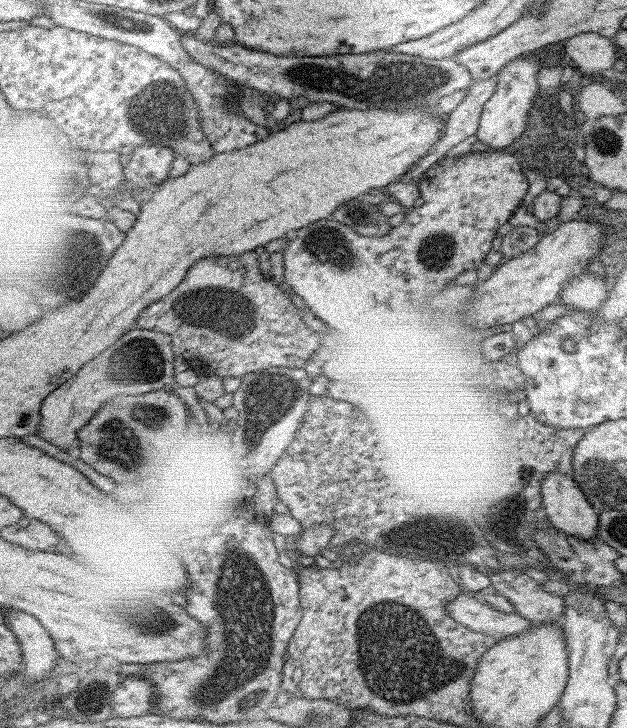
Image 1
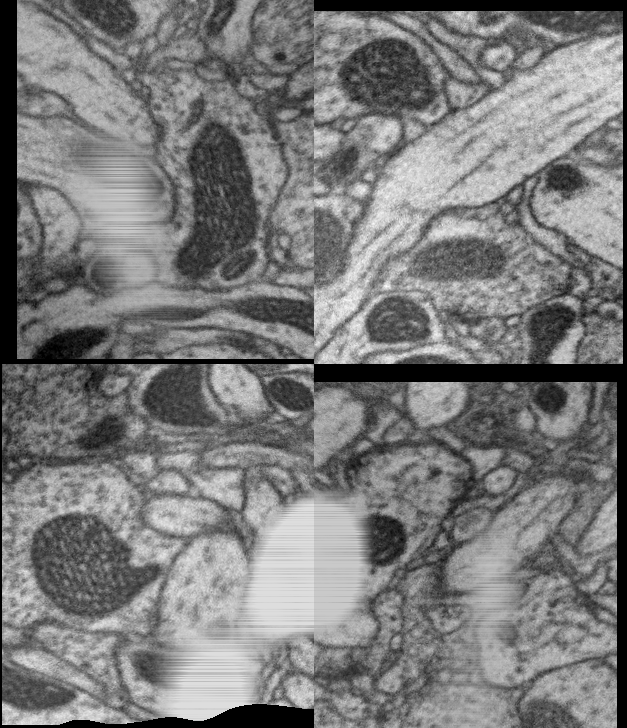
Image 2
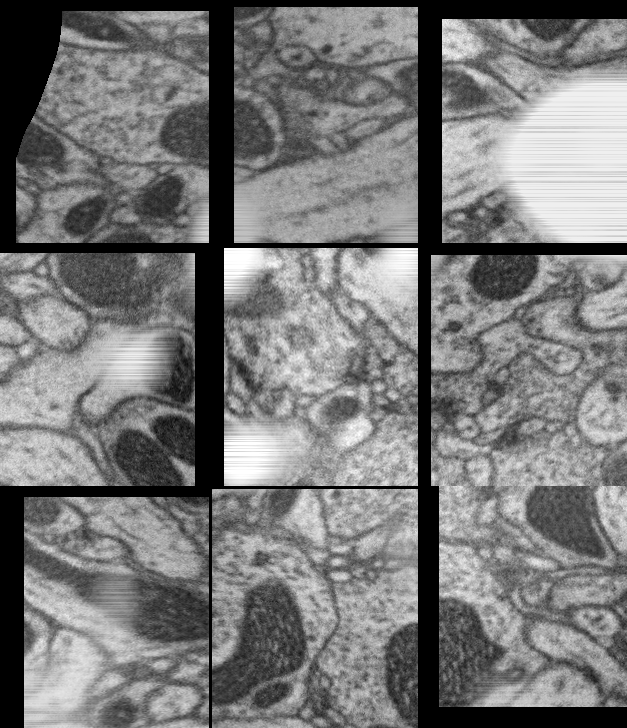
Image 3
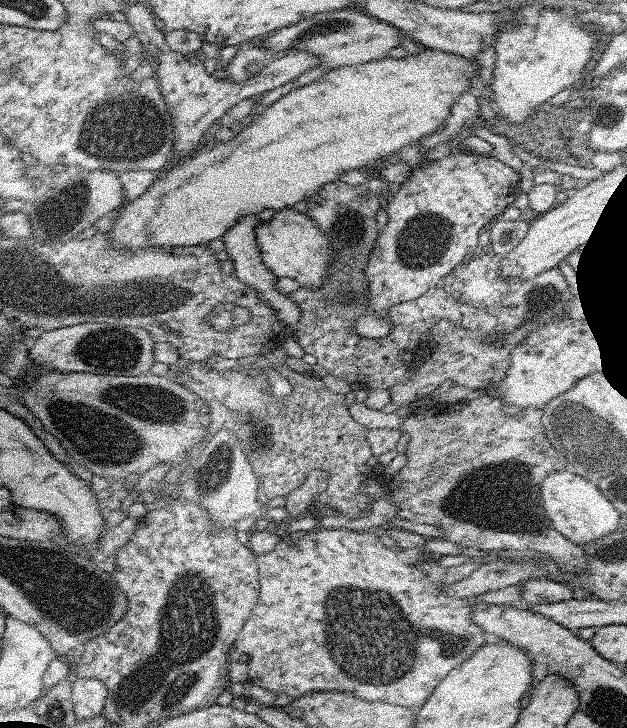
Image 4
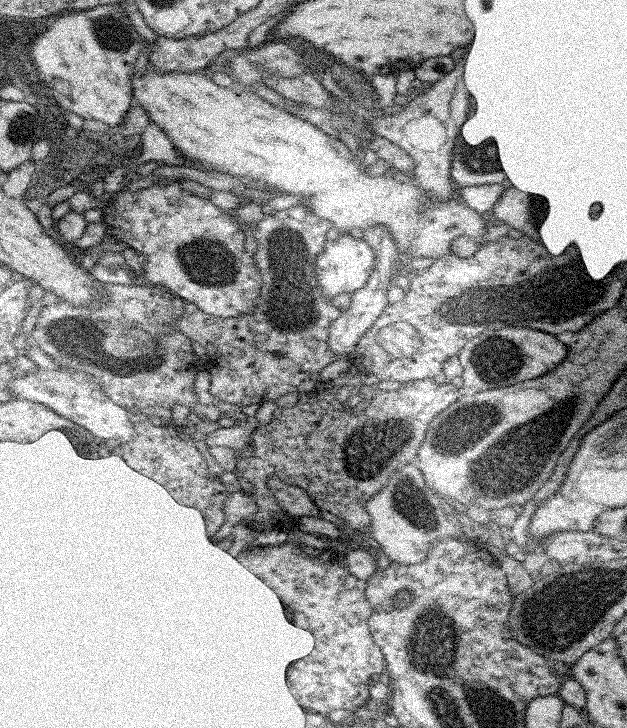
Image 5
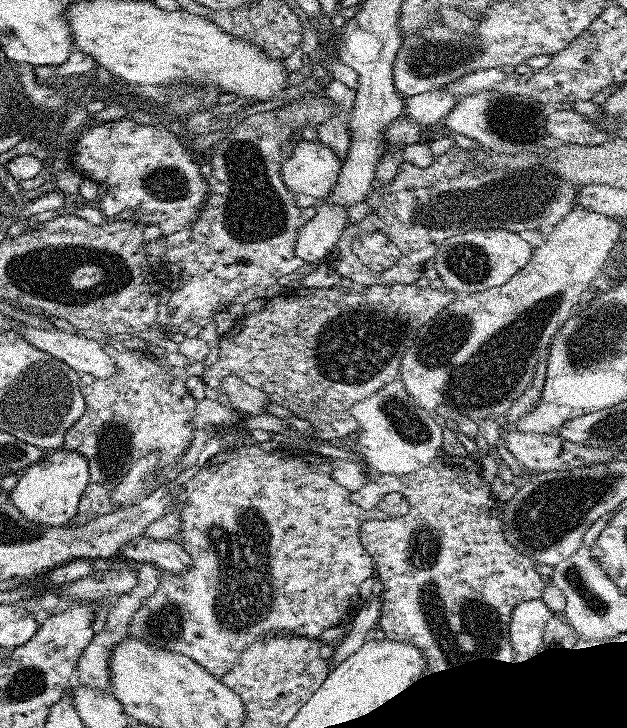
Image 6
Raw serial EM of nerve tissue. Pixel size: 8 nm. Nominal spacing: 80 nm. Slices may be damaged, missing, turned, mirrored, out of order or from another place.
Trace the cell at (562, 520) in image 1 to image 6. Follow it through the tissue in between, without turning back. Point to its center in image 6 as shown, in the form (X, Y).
(51, 492)

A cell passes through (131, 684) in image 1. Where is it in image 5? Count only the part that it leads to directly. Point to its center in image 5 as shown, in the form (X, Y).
(542, 716)

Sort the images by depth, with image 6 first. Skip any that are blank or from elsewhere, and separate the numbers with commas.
6, 5, 4, 3, 2, 1

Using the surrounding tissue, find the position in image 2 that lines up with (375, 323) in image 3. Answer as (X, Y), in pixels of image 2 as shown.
(571, 241)

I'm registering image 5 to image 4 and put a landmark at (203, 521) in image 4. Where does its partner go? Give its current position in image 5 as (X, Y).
(422, 544)

